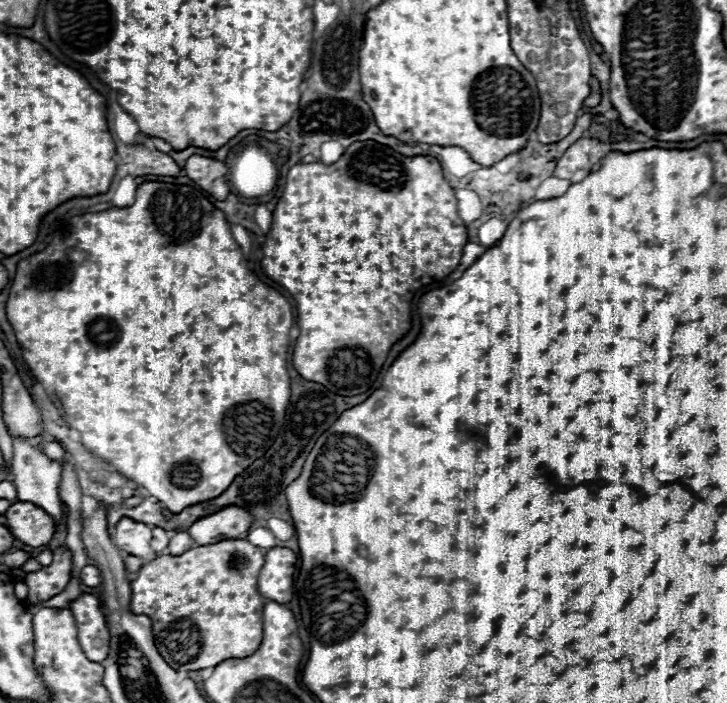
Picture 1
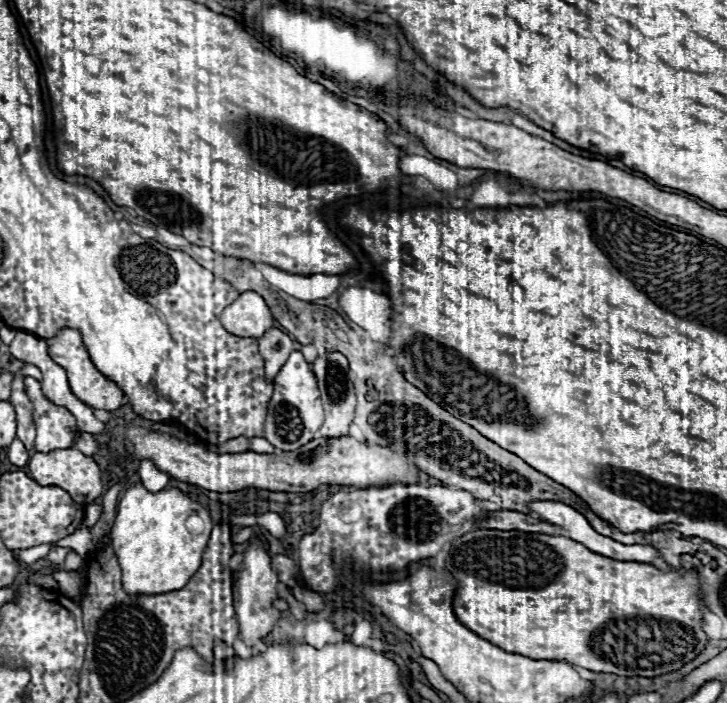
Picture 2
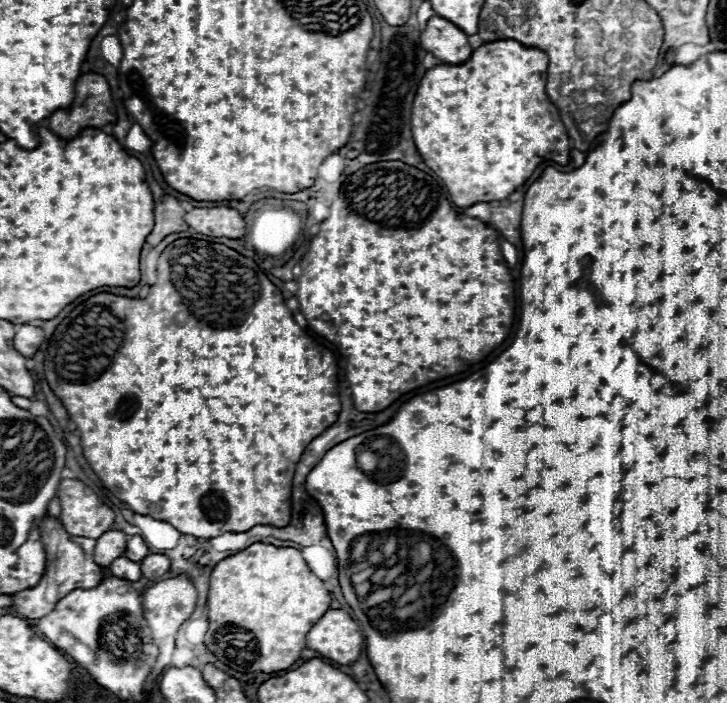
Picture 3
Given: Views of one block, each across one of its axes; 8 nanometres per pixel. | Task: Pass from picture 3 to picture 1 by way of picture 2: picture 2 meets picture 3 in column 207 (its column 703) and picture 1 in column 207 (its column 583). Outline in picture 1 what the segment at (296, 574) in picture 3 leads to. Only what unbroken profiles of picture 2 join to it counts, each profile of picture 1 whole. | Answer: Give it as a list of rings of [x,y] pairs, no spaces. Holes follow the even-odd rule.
[[[220,540],[180,556],[156,556],[130,582],[130,610],[152,620],[156,648],[174,670],[214,668],[222,660],[250,656],[262,642],[264,598],[256,588],[262,566],[262,550],[248,540]]]

